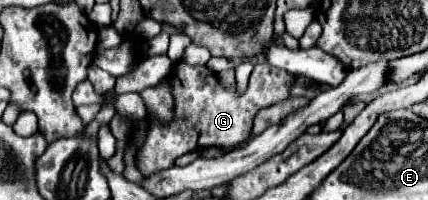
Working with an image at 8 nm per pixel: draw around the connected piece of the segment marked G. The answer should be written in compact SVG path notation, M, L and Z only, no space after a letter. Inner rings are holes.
M185 61L173 63L169 73L169 87L173 89L175 113L173 121L161 125L157 117L147 117L147 135L137 153L137 169L149 177L155 171L167 169L175 163L183 153L191 153L197 147L235 147L245 141L253 127L253 117L259 109L269 107L273 103L285 101L291 95L291 87L297 81L297 75L287 71L269 67L267 63L257 63L245 93L237 93L237 89L227 89L221 85L217 73L213 73L207 65L189 65Z

